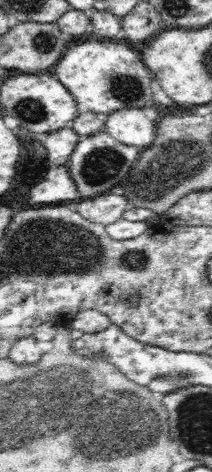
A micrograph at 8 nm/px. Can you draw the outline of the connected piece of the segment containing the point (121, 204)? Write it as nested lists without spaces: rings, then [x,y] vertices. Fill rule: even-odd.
[[[105,193],[94,198],[79,199],[76,211],[92,223],[107,226],[122,218],[123,212],[132,207],[125,196]]]

